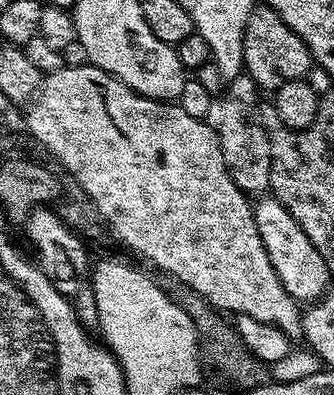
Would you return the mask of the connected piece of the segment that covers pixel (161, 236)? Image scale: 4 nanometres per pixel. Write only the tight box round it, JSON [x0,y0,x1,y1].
[28,64,302,340]

